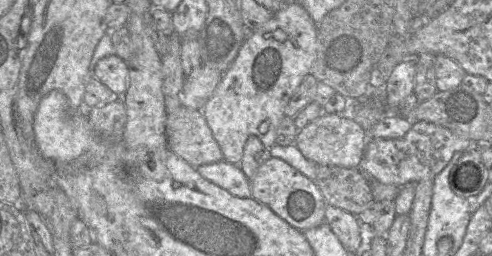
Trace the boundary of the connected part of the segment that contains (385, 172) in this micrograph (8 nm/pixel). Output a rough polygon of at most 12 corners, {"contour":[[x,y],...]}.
{"contour":[[414,121],[369,139],[357,168],[382,184],[433,180],[474,142]]}

